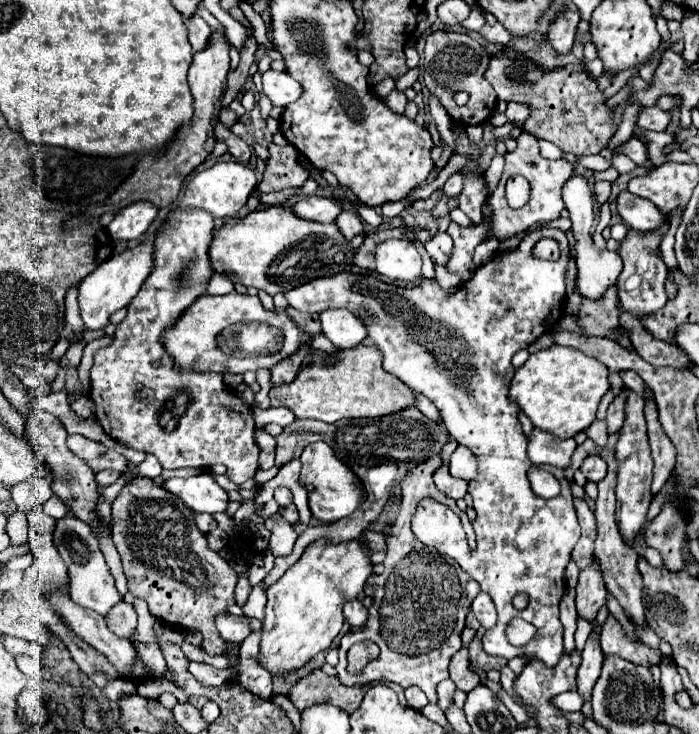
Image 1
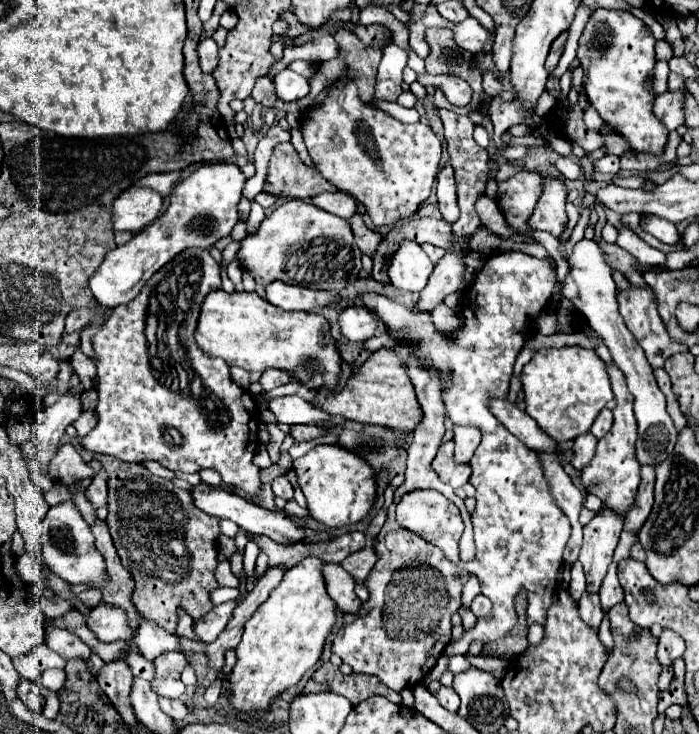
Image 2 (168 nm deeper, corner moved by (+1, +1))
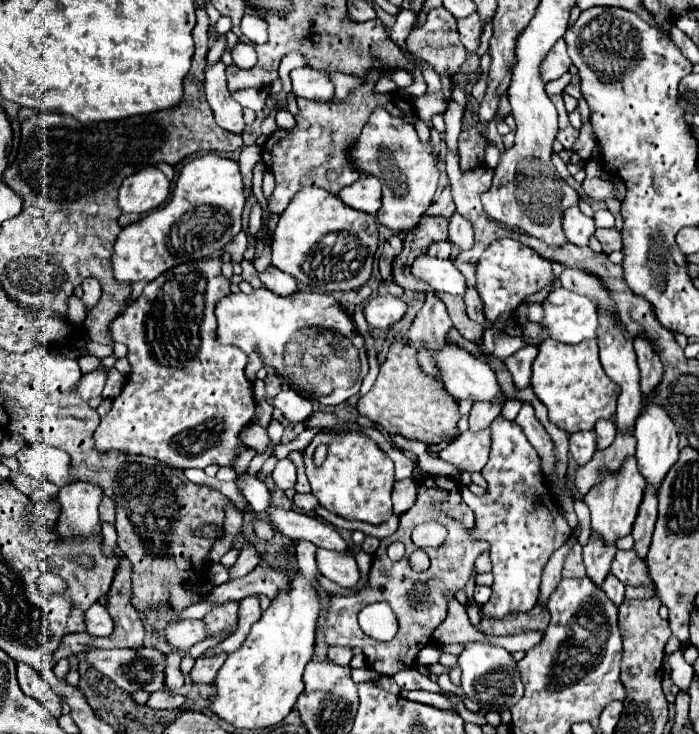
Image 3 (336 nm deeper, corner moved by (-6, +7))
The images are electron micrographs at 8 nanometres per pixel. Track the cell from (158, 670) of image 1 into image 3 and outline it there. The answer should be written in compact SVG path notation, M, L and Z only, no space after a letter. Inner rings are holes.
M95 603L87 609L85 625L87 625L87 633L95 635L95 637L105 637L105 635L113 633L113 619L111 619L107 607L101 603Z

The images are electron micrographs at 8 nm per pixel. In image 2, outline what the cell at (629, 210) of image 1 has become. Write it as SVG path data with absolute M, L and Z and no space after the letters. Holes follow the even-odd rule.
M642 215L642 221L640 221L642 229L652 233L656 239L660 239L662 243L666 245L678 245L682 243L682 237L676 229L674 223L662 219L662 217L656 217L656 215Z

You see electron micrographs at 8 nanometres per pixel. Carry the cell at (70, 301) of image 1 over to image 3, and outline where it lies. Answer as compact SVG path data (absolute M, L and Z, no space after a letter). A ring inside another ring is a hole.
M109 367L107 369L107 381L105 381L105 389L103 389L103 397L107 399L113 399L119 395L121 387L125 383L125 377L115 369L115 367Z

